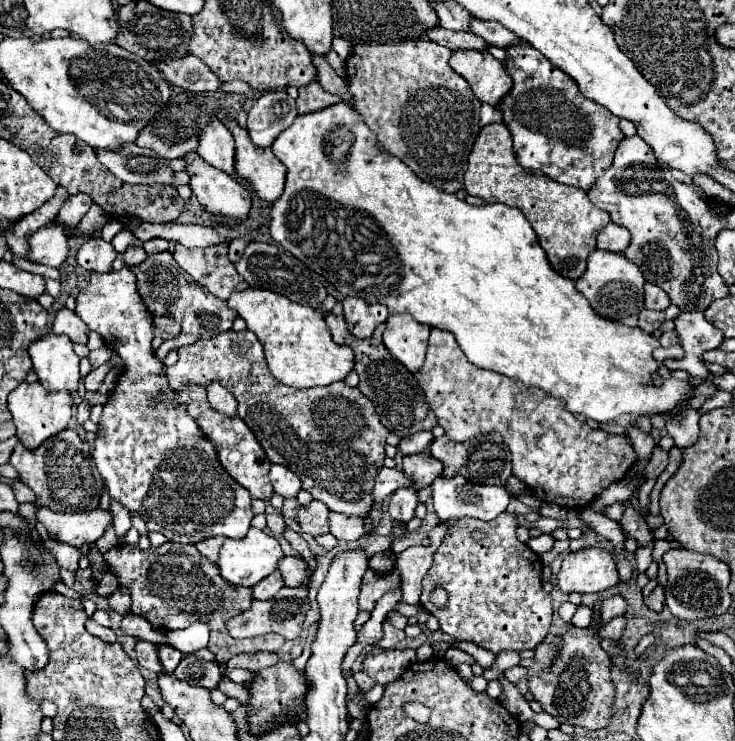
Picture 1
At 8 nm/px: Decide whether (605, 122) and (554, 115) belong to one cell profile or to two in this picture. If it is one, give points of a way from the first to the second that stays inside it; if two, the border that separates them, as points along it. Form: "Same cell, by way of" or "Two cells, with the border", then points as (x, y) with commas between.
Same cell, by way of (579, 117)

